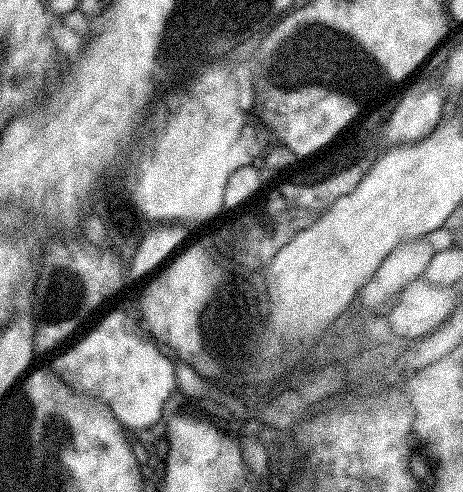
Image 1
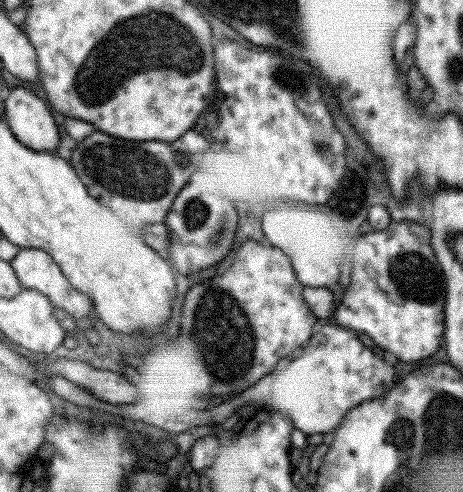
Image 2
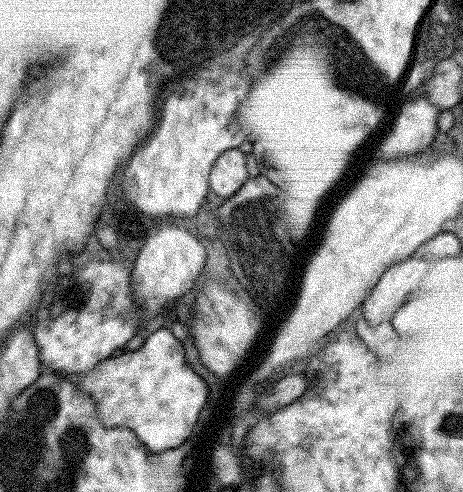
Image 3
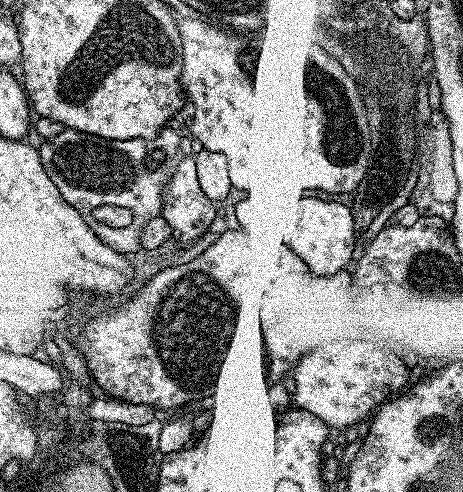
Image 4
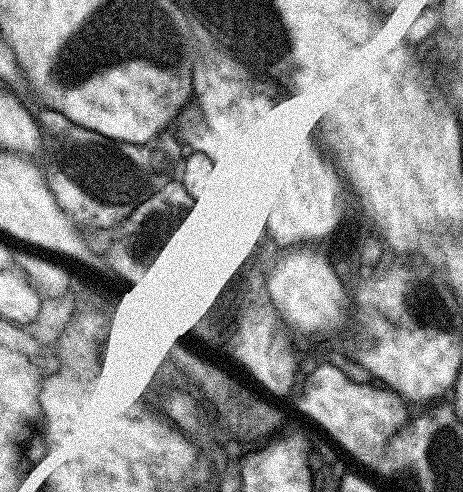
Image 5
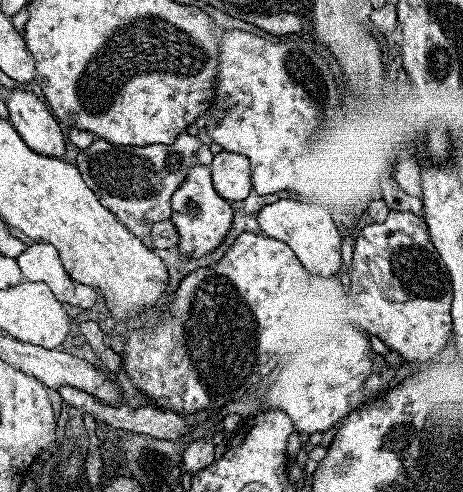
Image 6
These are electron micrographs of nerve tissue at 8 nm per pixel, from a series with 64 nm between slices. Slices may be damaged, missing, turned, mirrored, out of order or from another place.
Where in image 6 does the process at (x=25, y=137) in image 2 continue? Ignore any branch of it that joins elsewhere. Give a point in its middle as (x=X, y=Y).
(x=31, y=119)

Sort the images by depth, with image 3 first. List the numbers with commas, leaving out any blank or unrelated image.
3, 5, 1, 2, 6, 4

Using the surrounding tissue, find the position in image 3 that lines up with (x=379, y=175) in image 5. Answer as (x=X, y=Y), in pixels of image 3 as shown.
(x=82, y=162)

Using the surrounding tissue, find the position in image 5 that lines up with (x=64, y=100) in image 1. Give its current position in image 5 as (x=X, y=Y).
(x=409, y=97)

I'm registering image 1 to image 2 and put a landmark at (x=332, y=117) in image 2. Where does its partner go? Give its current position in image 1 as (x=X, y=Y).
(x=139, y=127)

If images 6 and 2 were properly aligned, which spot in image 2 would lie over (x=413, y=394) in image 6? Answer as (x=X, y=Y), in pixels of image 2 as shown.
(x=411, y=389)

